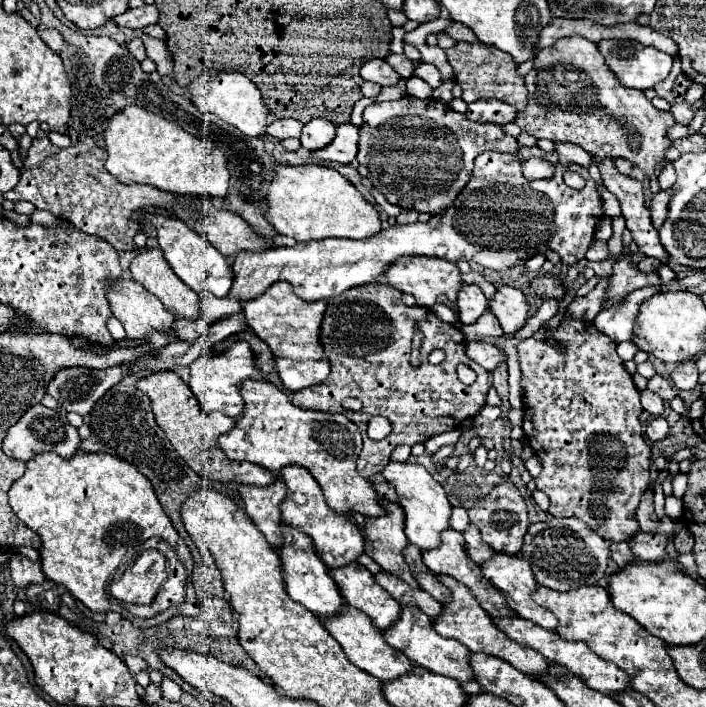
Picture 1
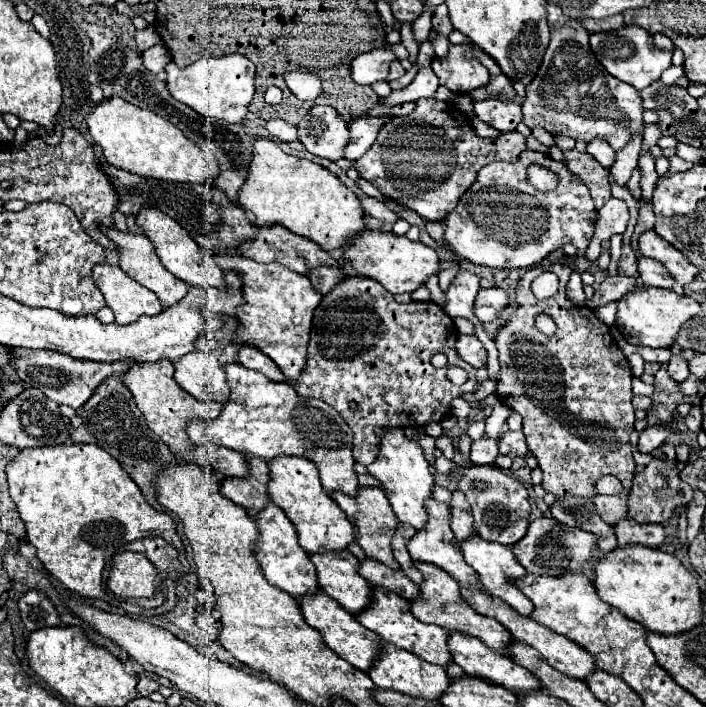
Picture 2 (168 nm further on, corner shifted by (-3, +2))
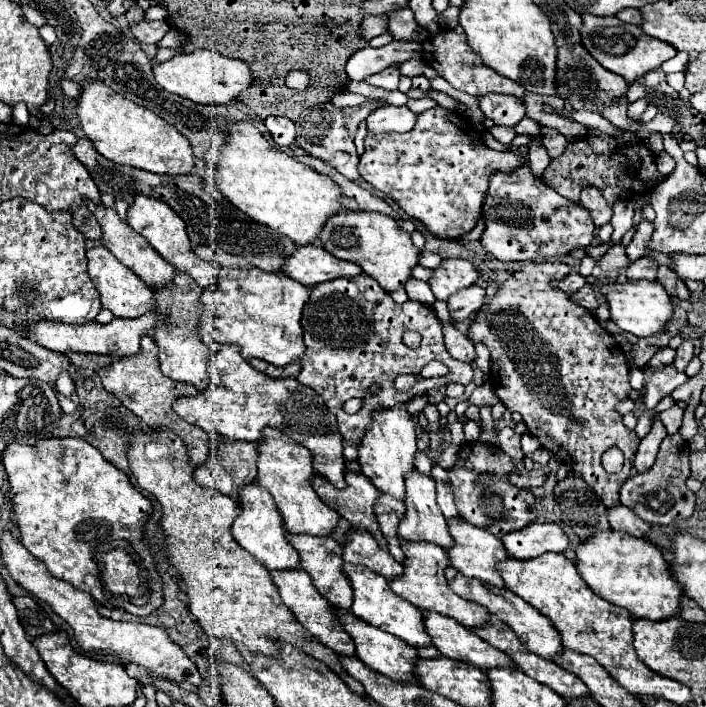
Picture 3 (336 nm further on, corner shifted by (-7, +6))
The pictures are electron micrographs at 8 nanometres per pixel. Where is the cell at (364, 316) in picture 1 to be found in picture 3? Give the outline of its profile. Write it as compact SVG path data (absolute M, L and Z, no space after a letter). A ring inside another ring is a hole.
M359 274L359 276L353 276L353 278L329 280L325 284L313 286L311 296L309 296L309 300L305 304L301 326L303 326L303 332L305 332L305 346L307 346L307 350L305 350L305 356L301 358L301 372L299 372L297 380L301 380L301 384L313 388L319 396L323 396L325 404L329 406L329 410L339 420L339 428L341 428L343 440L349 442L349 444L353 444L353 446L361 444L361 440L365 436L365 430L373 422L373 414L375 412L385 410L385 408L393 408L397 404L407 404L407 402L411 402L419 394L429 394L431 390L447 386L451 382L467 386L473 380L473 368L471 368L471 364L459 362L459 360L455 360L447 352L445 342L443 342L443 324L437 318L437 314L433 312L433 308L427 306L427 304L421 304L421 302L413 302L413 300L407 300L405 304L393 302L391 296L389 296L389 292L385 292L377 284L377 280L369 278L367 274ZM407 330L413 330L413 332L421 334L421 346L419 348L413 350L413 348L407 348L403 344L403 334ZM431 360L443 362L449 368L449 374L437 376L437 378L423 378L423 376L419 376L421 370L423 370L423 366L429 364ZM399 374L415 374L415 376L419 376L417 384L409 392L397 392L395 386L393 386L393 380ZM375 382L381 384L381 390L377 394L369 396L367 388L371 384L375 384ZM349 398L363 398L365 400L363 408L357 414L353 414L353 416L349 416L349 414L343 412L343 404Z

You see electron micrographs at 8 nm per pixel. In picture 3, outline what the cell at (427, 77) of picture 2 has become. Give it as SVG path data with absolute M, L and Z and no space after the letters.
M340 92L331 100L334 106L337 106L338 108L358 106L368 101L370 101L369 98L360 94L354 94L350 92Z

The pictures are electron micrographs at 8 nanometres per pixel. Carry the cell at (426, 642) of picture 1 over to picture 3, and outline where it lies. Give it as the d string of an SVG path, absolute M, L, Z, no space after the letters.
M345 564L345 574L349 576L351 584L353 584L353 614L359 620L365 620L371 626L377 626L393 636L399 636L401 640L405 640L407 644L415 646L415 648L423 648L423 646L431 646L431 636L427 634L425 628L425 620L423 620L423 612L417 610L413 604L409 604L407 600L401 600L393 590L389 580L385 580L383 576L379 576L377 572L371 572L367 568L357 568L353 564Z

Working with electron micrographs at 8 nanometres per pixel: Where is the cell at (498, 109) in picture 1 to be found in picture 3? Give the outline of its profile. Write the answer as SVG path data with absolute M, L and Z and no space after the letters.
M485 94L479 98L479 108L497 126L517 126L525 116L525 104L507 94Z

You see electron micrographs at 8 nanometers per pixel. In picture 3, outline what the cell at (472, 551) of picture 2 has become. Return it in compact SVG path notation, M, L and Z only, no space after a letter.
M447 520L449 524L449 532L455 540L455 546L447 552L451 556L451 566L457 568L461 574L469 576L469 578L477 578L477 580L483 580L485 584L491 584L495 588L505 588L505 582L501 580L499 572L497 572L497 562L503 562L509 558L501 538L485 532L483 528L477 528L465 520Z

